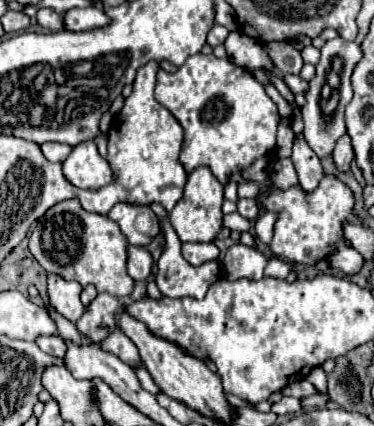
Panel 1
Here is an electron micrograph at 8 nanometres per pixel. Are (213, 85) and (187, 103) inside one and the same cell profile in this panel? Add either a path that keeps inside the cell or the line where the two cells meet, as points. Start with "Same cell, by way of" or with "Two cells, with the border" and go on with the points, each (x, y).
Same cell, by way of (202, 97)

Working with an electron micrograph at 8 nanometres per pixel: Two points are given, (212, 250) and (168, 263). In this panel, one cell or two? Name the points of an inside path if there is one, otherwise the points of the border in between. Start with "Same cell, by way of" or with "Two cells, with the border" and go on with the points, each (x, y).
Two cells, with the border (182, 243), (181, 254), (183, 255), (183, 258), (193, 266), (202, 266), (205, 262), (210, 262), (219, 259)

